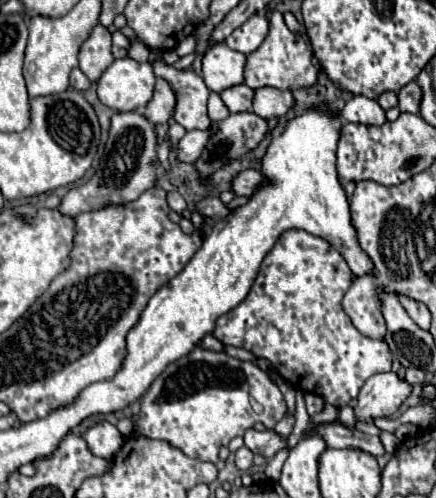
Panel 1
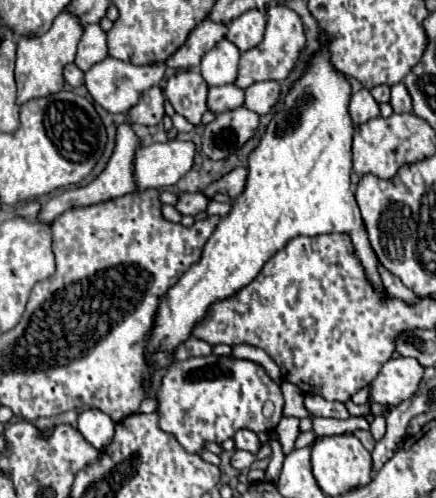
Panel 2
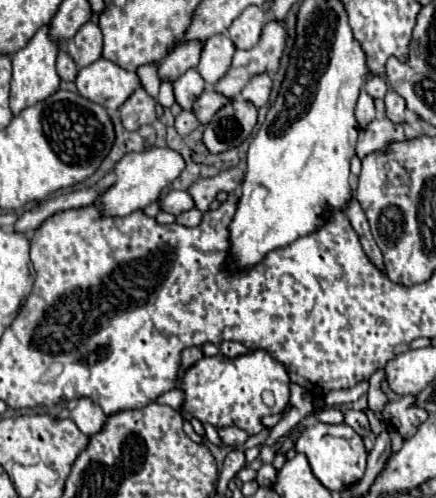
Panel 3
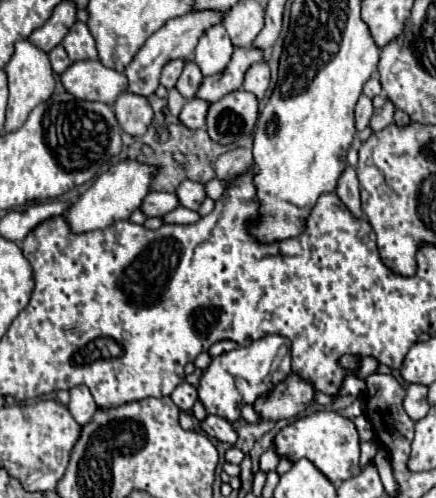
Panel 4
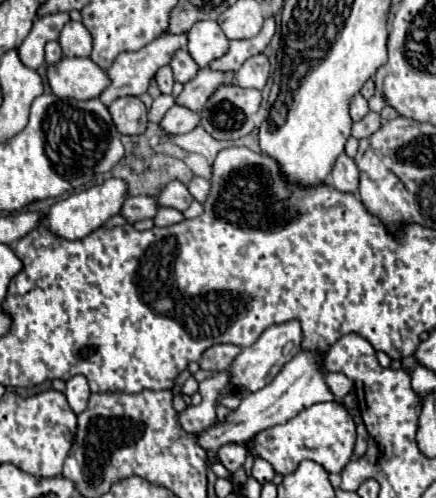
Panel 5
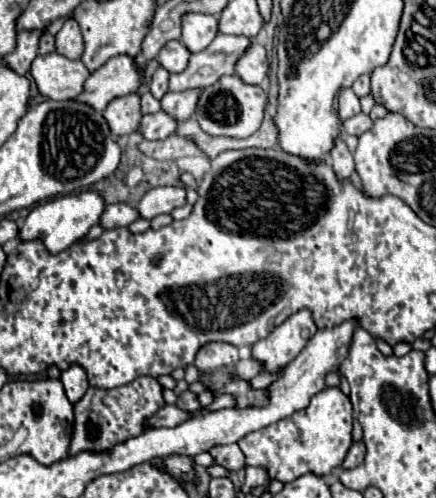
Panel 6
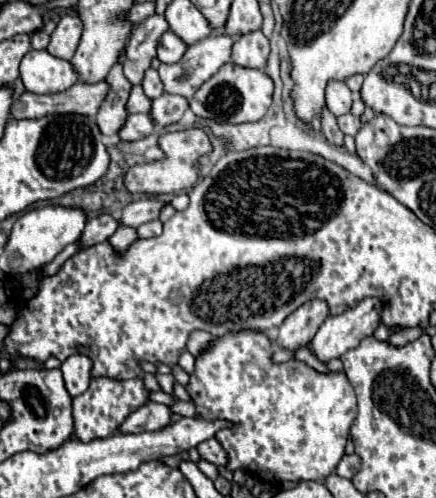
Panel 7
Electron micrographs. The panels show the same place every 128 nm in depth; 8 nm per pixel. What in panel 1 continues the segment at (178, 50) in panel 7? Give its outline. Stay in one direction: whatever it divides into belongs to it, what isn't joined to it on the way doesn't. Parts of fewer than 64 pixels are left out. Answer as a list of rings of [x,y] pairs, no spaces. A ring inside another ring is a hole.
[[[162,58],[152,60],[152,68],[154,74],[168,80],[176,92],[174,120],[186,130],[208,128],[212,124],[206,112],[210,90],[206,88],[202,76],[198,76],[194,70],[176,70],[174,66],[168,66]]]

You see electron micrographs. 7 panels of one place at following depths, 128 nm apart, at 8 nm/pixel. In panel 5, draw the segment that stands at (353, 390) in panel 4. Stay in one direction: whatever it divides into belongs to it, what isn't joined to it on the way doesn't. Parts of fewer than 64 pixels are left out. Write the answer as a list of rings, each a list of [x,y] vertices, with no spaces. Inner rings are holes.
[[[327,373],[326,384],[338,400],[342,400],[346,394],[352,392],[352,380],[348,380],[348,376],[342,373]]]

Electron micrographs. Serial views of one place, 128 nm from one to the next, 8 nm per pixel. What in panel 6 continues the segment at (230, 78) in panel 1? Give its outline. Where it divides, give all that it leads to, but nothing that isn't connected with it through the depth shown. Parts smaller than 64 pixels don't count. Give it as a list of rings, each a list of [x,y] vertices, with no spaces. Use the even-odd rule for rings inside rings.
[[[186,14],[182,18],[182,42],[190,52],[202,52],[218,34],[218,20],[208,14]]]

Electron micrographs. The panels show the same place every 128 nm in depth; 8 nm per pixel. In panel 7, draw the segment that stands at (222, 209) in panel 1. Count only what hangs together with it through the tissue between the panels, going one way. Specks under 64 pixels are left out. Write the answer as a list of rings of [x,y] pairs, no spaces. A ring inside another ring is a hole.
[[[100,214],[92,220],[88,220],[88,224],[80,236],[82,248],[108,240],[118,230],[118,226],[120,226],[120,220],[116,220],[112,214]]]

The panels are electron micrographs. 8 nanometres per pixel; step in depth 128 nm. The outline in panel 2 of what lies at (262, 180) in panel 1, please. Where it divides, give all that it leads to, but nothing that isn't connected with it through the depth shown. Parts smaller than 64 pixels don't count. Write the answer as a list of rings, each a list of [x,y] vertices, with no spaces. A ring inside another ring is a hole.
[[[234,168],[234,170],[228,172],[226,176],[222,176],[220,180],[212,182],[212,184],[204,190],[204,194],[206,194],[208,198],[212,198],[216,192],[224,192],[224,194],[228,194],[230,198],[238,198],[238,196],[244,192],[244,188],[246,188],[246,174],[248,174],[246,168]]]

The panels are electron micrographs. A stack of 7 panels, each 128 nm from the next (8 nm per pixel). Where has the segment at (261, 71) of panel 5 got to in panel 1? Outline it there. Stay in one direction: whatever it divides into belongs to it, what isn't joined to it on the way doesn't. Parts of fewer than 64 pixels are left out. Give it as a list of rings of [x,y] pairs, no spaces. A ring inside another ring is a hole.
[[[258,88],[254,96],[252,112],[256,112],[264,120],[272,120],[284,116],[290,108],[294,108],[294,96],[290,90],[276,90],[276,88]]]

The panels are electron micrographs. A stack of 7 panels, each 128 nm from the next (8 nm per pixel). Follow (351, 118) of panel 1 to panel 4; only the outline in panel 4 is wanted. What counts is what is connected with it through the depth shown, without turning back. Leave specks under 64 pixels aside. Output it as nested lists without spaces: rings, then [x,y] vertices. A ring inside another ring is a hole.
[[[360,96],[358,104],[356,104],[356,130],[364,130],[368,124],[370,124],[370,118],[372,118],[372,100],[368,96]]]

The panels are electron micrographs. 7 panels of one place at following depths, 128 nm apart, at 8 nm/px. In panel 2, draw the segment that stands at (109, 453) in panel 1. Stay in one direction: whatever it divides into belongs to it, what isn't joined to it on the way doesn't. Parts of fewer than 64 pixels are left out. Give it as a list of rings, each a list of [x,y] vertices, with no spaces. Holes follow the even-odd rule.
[[[86,410],[78,416],[78,430],[98,452],[102,452],[114,436],[114,420],[100,410]]]

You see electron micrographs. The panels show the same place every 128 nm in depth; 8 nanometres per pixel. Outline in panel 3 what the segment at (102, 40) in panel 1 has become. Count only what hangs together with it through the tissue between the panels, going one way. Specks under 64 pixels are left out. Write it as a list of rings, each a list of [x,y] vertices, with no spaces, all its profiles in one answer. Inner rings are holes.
[[[84,24],[74,38],[68,40],[68,54],[78,68],[84,68],[102,58],[102,32],[98,24]]]

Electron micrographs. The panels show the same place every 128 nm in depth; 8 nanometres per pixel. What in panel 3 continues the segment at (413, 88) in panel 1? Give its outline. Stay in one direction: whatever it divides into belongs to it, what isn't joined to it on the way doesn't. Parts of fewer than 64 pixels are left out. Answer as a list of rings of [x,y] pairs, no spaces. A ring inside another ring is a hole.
[[[392,88],[388,90],[386,98],[386,116],[392,120],[392,122],[402,122],[404,120],[404,112],[406,112],[406,104],[404,104],[404,98],[402,96],[396,96],[396,92],[392,92]]]

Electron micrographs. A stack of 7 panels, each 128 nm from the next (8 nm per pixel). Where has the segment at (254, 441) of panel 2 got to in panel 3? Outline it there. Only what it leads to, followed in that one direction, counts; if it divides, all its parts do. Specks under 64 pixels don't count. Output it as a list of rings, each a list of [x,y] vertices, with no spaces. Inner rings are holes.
[[[222,428],[218,434],[226,442],[226,446],[230,446],[230,448],[242,448],[248,440],[248,432],[244,432],[240,428]]]

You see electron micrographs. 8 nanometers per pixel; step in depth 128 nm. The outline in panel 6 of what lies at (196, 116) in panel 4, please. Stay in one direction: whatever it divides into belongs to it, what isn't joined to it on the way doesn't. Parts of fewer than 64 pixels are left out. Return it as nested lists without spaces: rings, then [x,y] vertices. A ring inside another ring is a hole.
[[[160,110],[152,116],[144,116],[142,124],[140,124],[140,132],[148,140],[166,138],[166,136],[174,134],[176,128],[178,128],[178,120],[172,120],[172,116],[168,116],[164,110]]]

